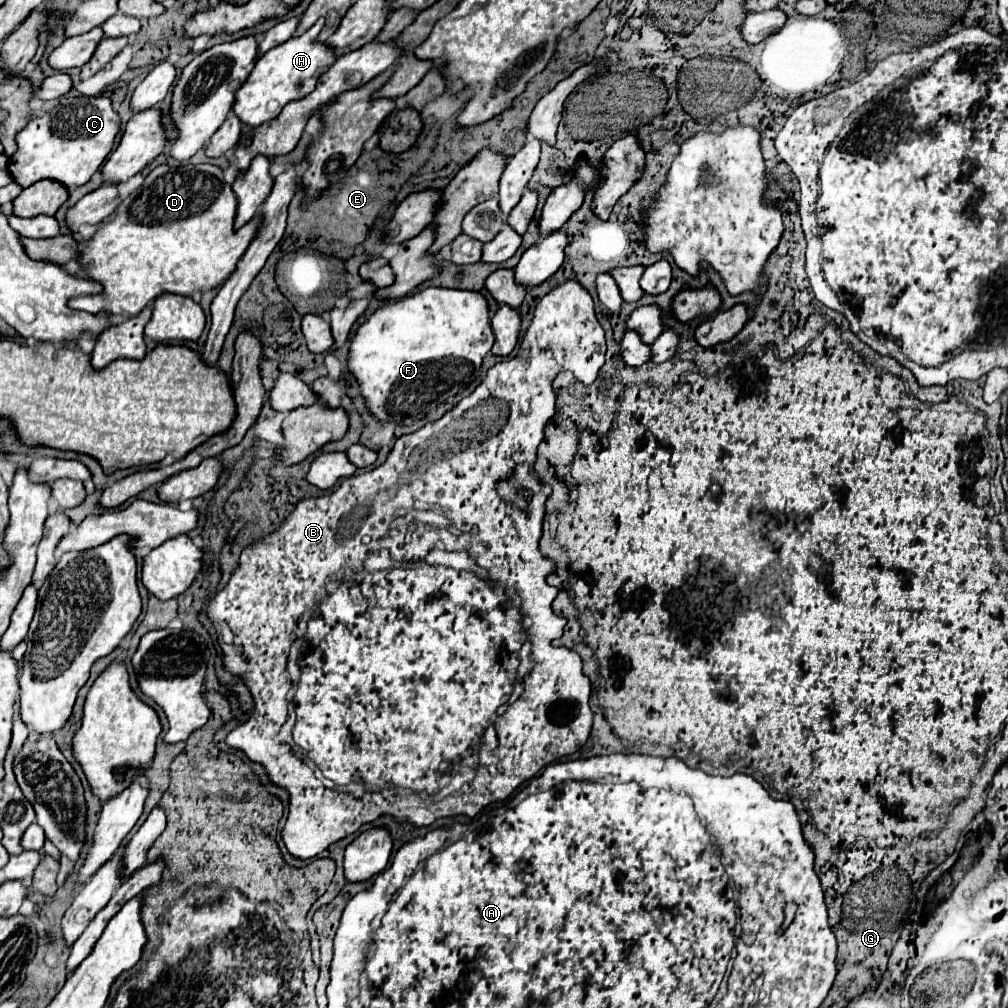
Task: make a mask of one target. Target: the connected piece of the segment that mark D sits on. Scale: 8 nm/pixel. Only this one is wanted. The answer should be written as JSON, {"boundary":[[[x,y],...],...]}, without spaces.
{"boundary":[[[182,163],[178,167],[158,165],[148,173],[144,185],[130,193],[118,207],[116,215],[104,223],[96,235],[88,241],[86,249],[80,253],[78,261],[88,265],[90,279],[102,283],[104,291],[96,297],[78,297],[70,301],[70,307],[98,313],[108,311],[110,315],[118,315],[122,311],[130,315],[138,315],[150,301],[154,301],[162,293],[178,293],[192,295],[194,291],[210,291],[222,285],[238,265],[238,259],[254,241],[258,233],[260,215],[250,219],[242,229],[234,229],[238,199],[228,183],[224,183],[224,173],[216,165],[192,165]]]}

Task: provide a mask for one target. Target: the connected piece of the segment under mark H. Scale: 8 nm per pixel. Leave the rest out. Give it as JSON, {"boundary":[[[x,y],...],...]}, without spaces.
{"boundary":[[[318,19],[300,37],[292,37],[286,43],[276,45],[274,49],[258,57],[254,71],[250,73],[246,83],[238,89],[236,103],[232,107],[232,111],[242,119],[242,123],[258,127],[266,121],[272,121],[280,115],[284,105],[288,105],[290,101],[304,99],[316,89],[316,81],[330,69],[330,63],[338,59],[336,49],[332,45],[328,45],[326,41],[318,41],[324,23],[326,19]]]}

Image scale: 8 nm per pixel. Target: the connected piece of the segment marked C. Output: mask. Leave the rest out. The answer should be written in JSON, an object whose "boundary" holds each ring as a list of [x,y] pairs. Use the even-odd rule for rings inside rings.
{"boundary":[[[106,95],[62,99],[60,105],[32,119],[18,133],[18,151],[10,157],[8,171],[22,187],[30,187],[42,179],[60,181],[70,189],[84,185],[112,151],[120,125],[120,115],[114,111],[112,101]]]}

